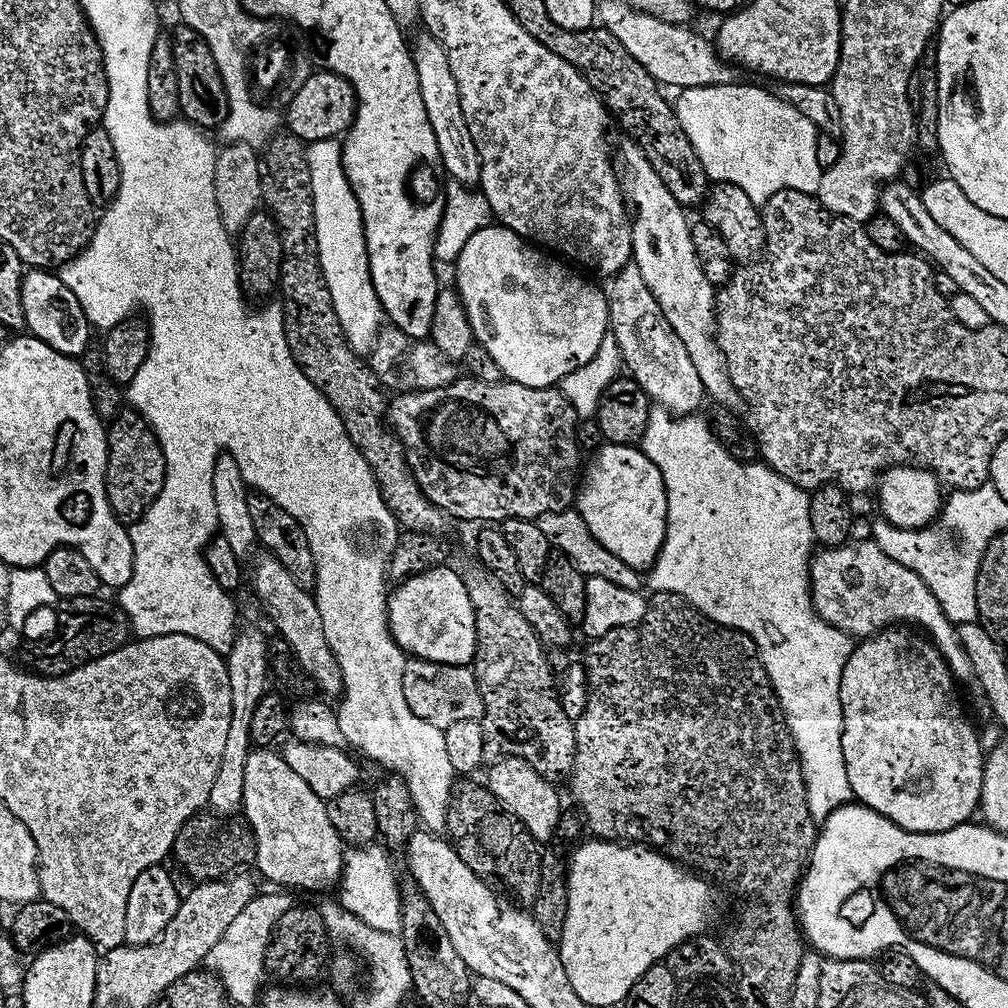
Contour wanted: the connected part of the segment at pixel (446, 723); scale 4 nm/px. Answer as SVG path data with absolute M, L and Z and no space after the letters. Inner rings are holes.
M415 658L407 661L402 678L402 690L406 694L406 702L415 716L422 717L426 722L438 729L446 730L458 721L479 720L484 715L485 707L482 705L481 691L478 690L476 675L468 666L444 666L437 670L438 665L429 660Z

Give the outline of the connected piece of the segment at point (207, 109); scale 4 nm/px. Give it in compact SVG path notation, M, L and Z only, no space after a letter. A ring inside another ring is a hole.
M181 22L176 26L177 28L170 32L170 39L174 70L178 78L180 116L201 130L219 129L221 122L227 116L227 98L213 51L210 50L206 39L202 38L197 30L191 29L190 26Z

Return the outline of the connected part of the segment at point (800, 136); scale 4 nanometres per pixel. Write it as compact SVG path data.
M737 82L686 88L674 100L678 122L686 130L686 138L694 146L709 181L742 186L750 194L750 202L763 206L771 196L783 188L797 188L803 192L815 193L818 190L821 169L815 157L817 130L813 123L794 106L776 96L775 91L755 88L752 84Z

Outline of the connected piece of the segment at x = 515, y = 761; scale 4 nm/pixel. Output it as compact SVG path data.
M502 756L491 767L486 786L492 791L500 807L511 816L518 817L537 842L545 842L544 840L548 839L551 841L562 819L560 796L556 793L557 785L542 778L542 774L538 774L538 770L530 766L530 762L522 762L522 758Z

